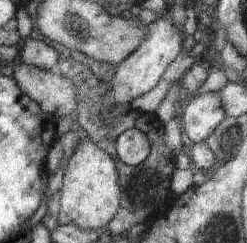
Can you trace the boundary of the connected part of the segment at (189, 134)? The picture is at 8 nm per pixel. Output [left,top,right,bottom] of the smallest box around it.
[180,92,226,144]

